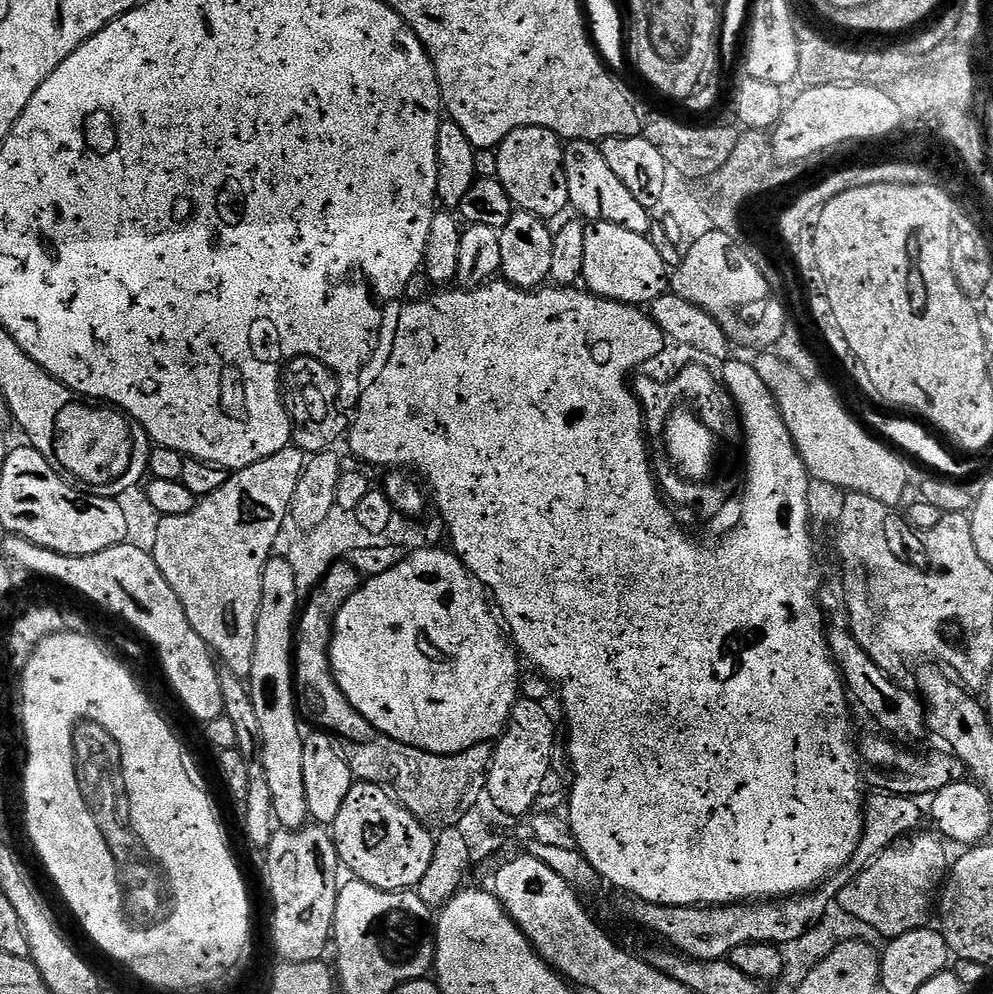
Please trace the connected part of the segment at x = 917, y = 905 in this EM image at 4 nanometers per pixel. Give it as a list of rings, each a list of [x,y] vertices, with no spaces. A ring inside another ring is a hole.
[[[915,832],[885,848],[867,868],[851,877],[837,896],[842,909],[872,926],[884,940],[896,939],[927,923],[930,904],[950,866],[945,843],[933,833]]]

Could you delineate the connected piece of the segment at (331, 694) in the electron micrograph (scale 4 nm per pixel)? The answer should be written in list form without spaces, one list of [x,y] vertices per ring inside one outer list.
[[[304,618],[297,619],[294,629],[294,691],[296,707],[305,721],[312,723],[313,729],[327,732],[333,737],[349,744],[361,744],[373,739],[374,729],[354,706],[342,694],[332,673],[332,634],[331,631],[308,632],[308,624]]]

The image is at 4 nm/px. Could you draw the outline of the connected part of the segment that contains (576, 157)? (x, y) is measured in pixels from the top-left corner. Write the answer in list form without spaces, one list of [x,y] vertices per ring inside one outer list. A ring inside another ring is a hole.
[[[569,140],[564,144],[564,169],[566,170],[566,186],[568,187],[568,202],[574,209],[577,208],[579,215],[585,221],[601,220],[602,222],[610,222],[614,226],[622,226],[626,230],[634,230],[634,234],[645,234],[653,227],[649,209],[642,206],[642,202],[638,202],[638,198],[634,198],[634,194],[630,194],[630,190],[626,190],[626,186],[622,186],[622,181],[614,175],[614,170],[610,170],[610,166],[606,166],[606,158],[602,158],[599,147],[591,140]]]

